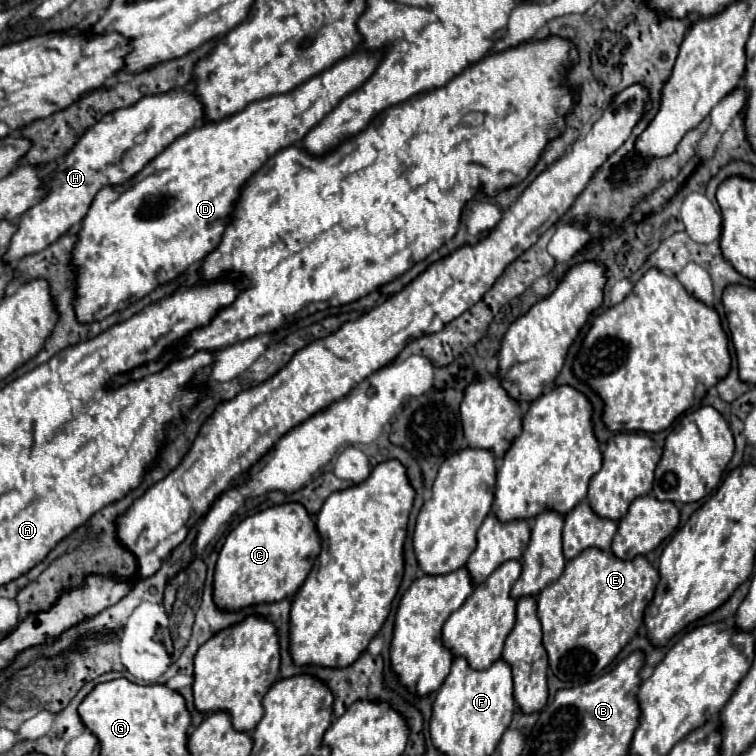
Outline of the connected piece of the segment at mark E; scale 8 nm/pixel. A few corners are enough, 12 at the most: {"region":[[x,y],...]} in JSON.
{"region":[[586,548],[538,594],[554,676],[598,678],[658,570]]}

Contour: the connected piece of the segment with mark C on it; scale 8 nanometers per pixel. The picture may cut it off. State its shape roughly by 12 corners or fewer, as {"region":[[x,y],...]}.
{"region":[[300,502],[228,534],[214,576],[226,610],[290,598],[322,538]]}

